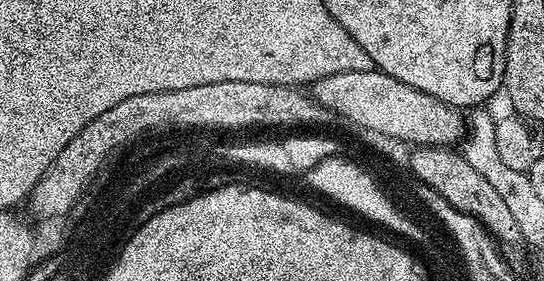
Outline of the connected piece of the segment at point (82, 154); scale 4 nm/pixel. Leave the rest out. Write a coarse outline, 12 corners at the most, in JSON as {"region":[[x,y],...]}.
{"region":[[249,81],[125,97],[53,161],[35,211],[62,212],[109,146],[166,127],[311,129],[306,90]]}

